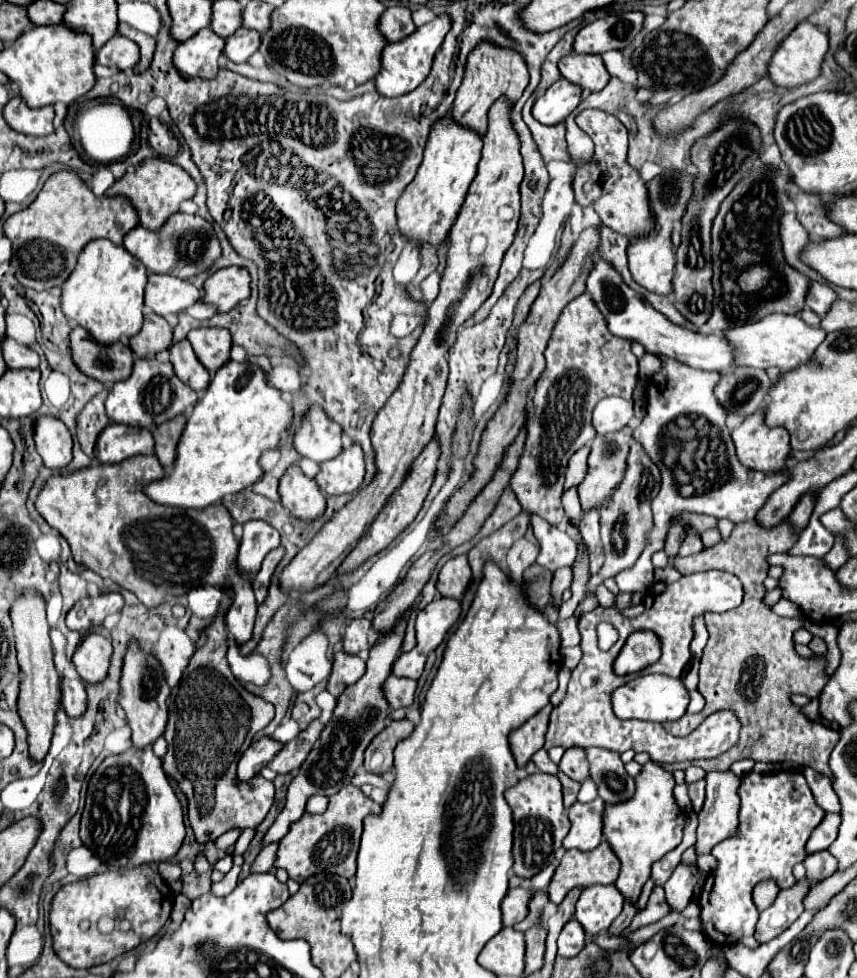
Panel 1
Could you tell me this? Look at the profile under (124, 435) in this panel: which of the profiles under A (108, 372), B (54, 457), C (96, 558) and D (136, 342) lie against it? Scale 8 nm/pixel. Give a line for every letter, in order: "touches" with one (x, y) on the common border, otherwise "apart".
A: apart
B: apart
C: touches (126, 460)
D: apart

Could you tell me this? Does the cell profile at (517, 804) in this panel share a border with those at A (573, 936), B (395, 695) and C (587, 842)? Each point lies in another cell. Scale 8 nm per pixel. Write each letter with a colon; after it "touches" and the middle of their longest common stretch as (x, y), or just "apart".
A: apart
B: apart
C: touches (569, 826)

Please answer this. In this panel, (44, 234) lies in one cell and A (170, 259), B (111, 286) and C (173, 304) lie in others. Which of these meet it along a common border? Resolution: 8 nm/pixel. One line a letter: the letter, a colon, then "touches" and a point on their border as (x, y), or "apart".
A: touches (128, 232)
B: touches (84, 247)
C: apart

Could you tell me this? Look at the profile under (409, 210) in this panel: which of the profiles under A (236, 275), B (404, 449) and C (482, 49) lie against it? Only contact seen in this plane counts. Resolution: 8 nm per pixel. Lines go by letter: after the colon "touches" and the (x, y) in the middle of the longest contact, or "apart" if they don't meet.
A: apart
B: touches (468, 186)
C: touches (464, 125)

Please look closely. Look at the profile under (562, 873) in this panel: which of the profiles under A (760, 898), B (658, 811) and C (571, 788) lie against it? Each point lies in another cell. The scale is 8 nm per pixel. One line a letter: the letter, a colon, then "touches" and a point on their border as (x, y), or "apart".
A: apart
B: touches (616, 857)
C: apart

